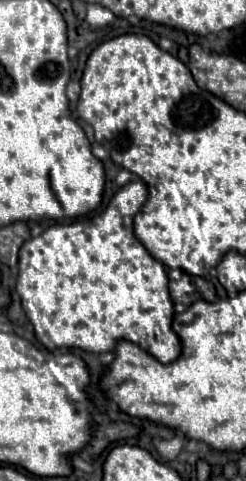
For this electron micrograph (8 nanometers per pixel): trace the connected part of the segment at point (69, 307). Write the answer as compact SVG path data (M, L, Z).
M142 181L124 185L106 211L84 223L54 225L42 235L28 239L18 253L20 273L16 279L16 291L22 297L22 309L34 325L36 339L46 347L76 347L90 353L114 351L120 339L132 341L154 355L160 363L172 363L182 347L180 337L172 329L176 315L174 303L168 291L168 275L160 261L156 261L142 243L134 237L134 215L148 199L148 189Z

